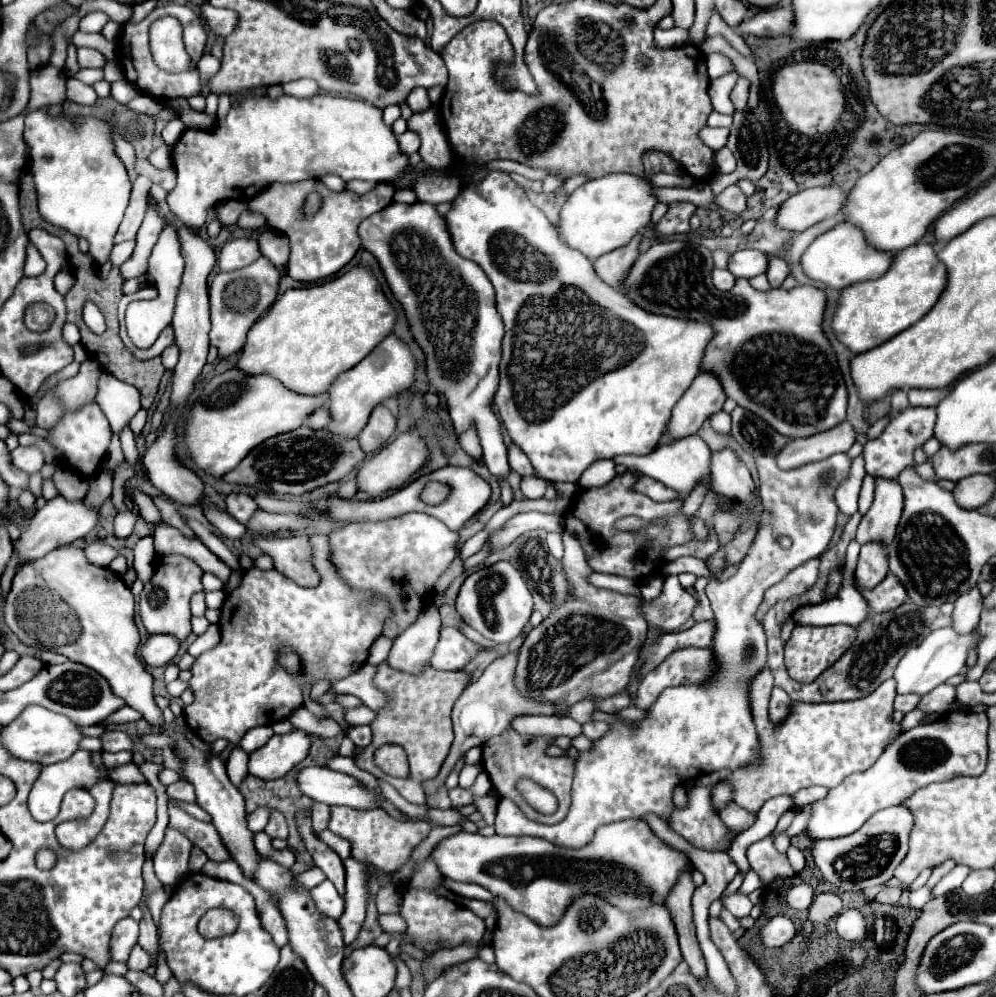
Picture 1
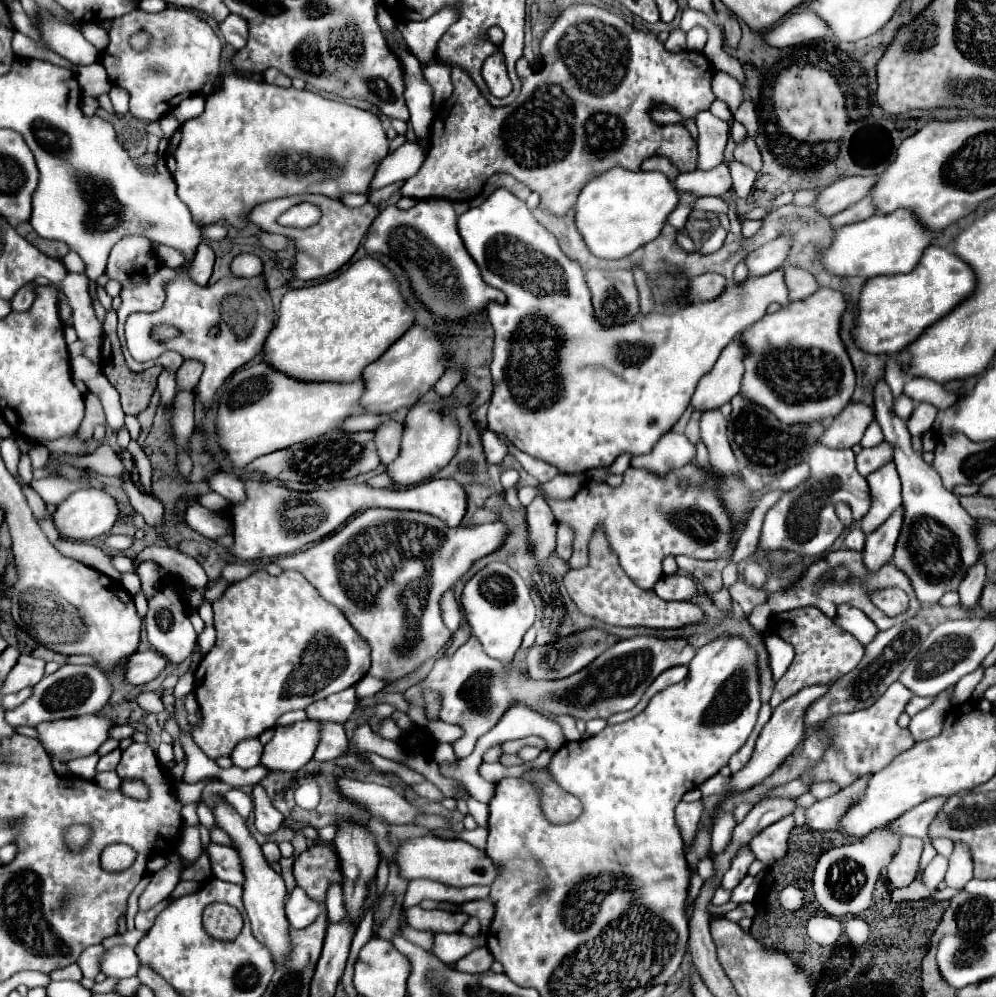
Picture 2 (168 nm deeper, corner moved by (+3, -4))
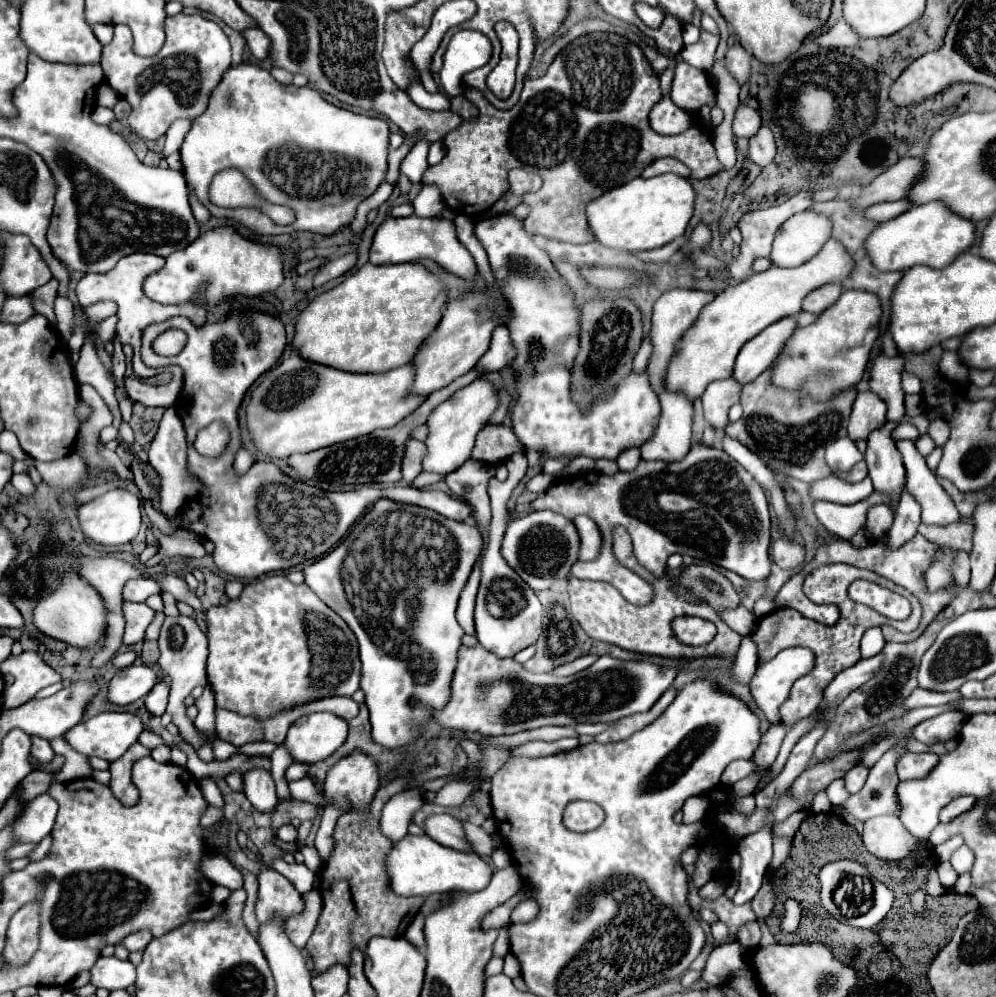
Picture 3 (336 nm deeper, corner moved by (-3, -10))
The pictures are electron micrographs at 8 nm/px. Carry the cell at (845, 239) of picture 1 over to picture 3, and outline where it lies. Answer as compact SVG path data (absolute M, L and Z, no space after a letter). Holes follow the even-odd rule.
M928 202L924 206L912 206L898 218L880 224L866 240L868 256L878 270L908 270L914 264L926 264L932 268L944 268L966 252L976 238L976 222L952 214L944 202Z

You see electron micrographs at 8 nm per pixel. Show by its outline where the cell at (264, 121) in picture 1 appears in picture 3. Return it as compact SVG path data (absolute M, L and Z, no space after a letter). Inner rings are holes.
M238 64L230 66L224 72L222 82L218 82L212 90L210 104L206 112L192 122L192 128L188 130L184 144L180 148L180 156L188 184L212 216L236 220L256 234L316 232L328 236L334 234L338 228L348 226L356 214L358 204L370 194L374 194L374 190L384 182L388 168L388 134L388 124L382 118L370 118L338 108L326 102L312 86L282 86L272 78L272 74L266 68L260 68L256 64ZM224 168L242 170L244 176L258 188L258 192L266 196L272 204L284 204L292 208L296 214L294 224L278 226L256 208L214 206L208 200L208 186L212 182L212 174Z

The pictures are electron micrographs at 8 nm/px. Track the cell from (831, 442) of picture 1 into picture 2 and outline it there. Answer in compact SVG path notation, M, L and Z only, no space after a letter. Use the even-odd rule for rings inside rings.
M848 404L838 418L826 426L818 444L826 448L852 448L860 442L866 426L874 420L874 412L866 404Z

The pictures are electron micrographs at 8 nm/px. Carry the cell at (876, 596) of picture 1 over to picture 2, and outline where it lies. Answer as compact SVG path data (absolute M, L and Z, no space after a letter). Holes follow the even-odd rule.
M836 550L836 552L830 552L826 558L818 560L816 564L812 564L812 566L804 572L804 576L800 578L798 584L794 584L794 586L790 586L790 588L786 588L786 590L782 590L782 592L770 594L768 600L766 600L766 604L754 608L754 612L750 614L750 622L752 622L754 628L762 630L762 626L768 626L768 618L770 618L772 614L796 610L796 608L804 608L804 606L816 606L816 608L822 610L826 616L834 618L836 608L838 608L838 604L842 604L842 602L850 602L850 604L854 604L856 608L860 608L880 630L886 630L886 628L890 628L890 626L894 626L894 624L900 624L900 622L912 618L912 616L918 612L918 608L920 608L920 602L916 600L914 590L912 590L912 586L910 586L910 580L908 580L898 568L894 568L892 564L886 564L886 566L882 566L878 572L868 572L868 570L864 568L864 564L862 564L862 554L860 554L860 552ZM836 566L846 566L846 568L850 570L850 574L852 574L854 578L860 578L860 580L846 580L846 582L824 580L824 578L828 576L828 572L834 570ZM892 586L902 588L902 590L910 596L910 608L908 608L906 612L902 612L902 616L892 616L892 618L890 618L890 616L886 616L880 608L876 608L876 606L872 604L870 594L876 592L878 588L892 588Z

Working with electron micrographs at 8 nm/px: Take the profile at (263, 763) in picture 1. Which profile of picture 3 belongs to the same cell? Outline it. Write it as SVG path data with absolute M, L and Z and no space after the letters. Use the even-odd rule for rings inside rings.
M330 712L308 714L308 718L298 718L286 736L286 748L294 760L304 764L314 764L326 760L336 748L340 748L348 734L348 722Z

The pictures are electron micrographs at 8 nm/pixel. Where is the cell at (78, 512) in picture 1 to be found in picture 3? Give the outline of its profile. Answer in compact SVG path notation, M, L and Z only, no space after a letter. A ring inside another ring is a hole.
M110 490L98 498L94 498L88 504L82 504L78 510L78 520L82 532L92 538L98 544L104 546L118 546L118 544L128 544L136 538L142 522L142 512L140 512L140 496L130 490Z

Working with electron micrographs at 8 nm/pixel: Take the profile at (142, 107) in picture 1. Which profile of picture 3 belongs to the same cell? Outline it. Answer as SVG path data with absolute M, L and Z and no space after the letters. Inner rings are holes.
M103 82L101 86L98 86L96 89L95 100L98 106L113 109L119 100L119 96L106 82Z

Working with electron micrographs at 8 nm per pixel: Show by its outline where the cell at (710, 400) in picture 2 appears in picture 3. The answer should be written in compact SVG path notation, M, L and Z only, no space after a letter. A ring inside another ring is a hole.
M786 316L770 324L750 342L746 342L736 358L736 368L732 378L738 380L740 384L748 384L756 380L778 358L780 350L784 348L784 342L792 338L796 328L798 328L796 318Z

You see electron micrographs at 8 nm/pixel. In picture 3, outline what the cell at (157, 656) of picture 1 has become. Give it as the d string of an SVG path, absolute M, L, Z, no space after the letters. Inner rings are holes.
M132 664L122 668L108 684L108 700L118 706L126 706L146 696L152 686L158 682L158 676L152 668L142 664Z

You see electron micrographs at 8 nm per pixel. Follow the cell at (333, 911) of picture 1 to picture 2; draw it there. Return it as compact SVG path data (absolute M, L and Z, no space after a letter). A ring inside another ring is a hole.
M294 888L286 900L286 918L294 928L306 928L310 926L322 912L326 912L324 902L318 904L310 896L304 894L302 888Z

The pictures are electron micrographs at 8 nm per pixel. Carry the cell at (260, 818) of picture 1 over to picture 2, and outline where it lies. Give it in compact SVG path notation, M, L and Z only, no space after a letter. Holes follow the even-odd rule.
M258 784L252 792L252 798L254 798L254 816L256 816L256 828L260 834L272 834L276 832L282 822L284 822L284 816L272 806L272 800L268 798L266 790Z

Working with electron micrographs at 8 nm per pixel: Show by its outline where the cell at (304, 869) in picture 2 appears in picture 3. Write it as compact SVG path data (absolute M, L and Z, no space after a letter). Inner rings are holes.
M410 776L396 778L376 792L376 798L366 810L352 810L340 816L334 830L336 850L330 862L322 868L322 912L316 930L306 944L308 952L312 954L316 974L322 974L334 964L344 964L348 968L352 950L364 952L368 940L374 936L404 936L408 924L414 920L420 906L424 904L424 898L420 896L402 898L390 890L384 858L392 842L380 830L382 806L394 794L410 790L412 782L414 778Z

